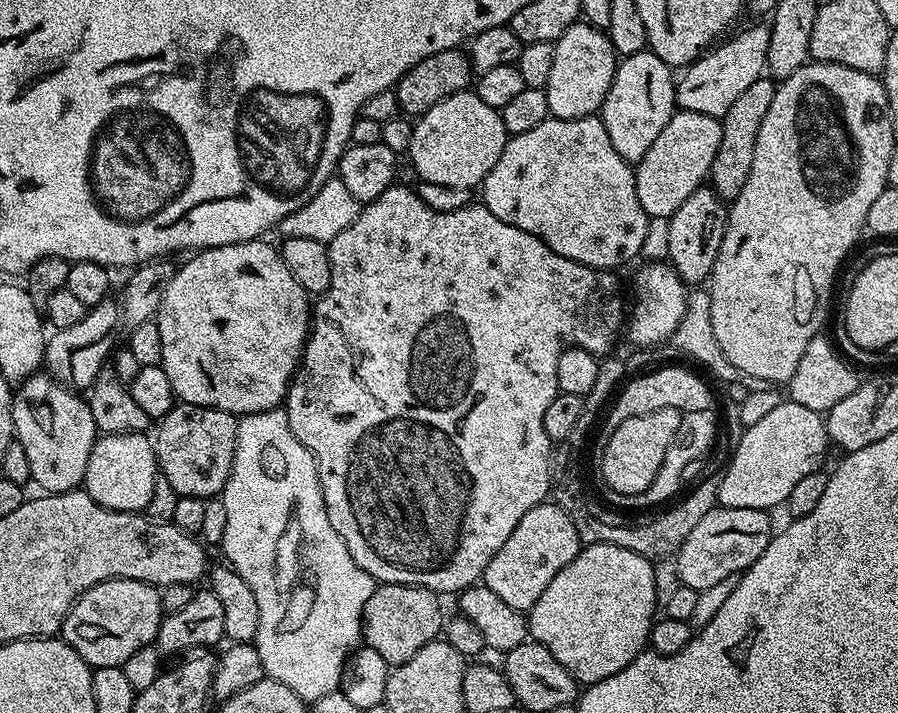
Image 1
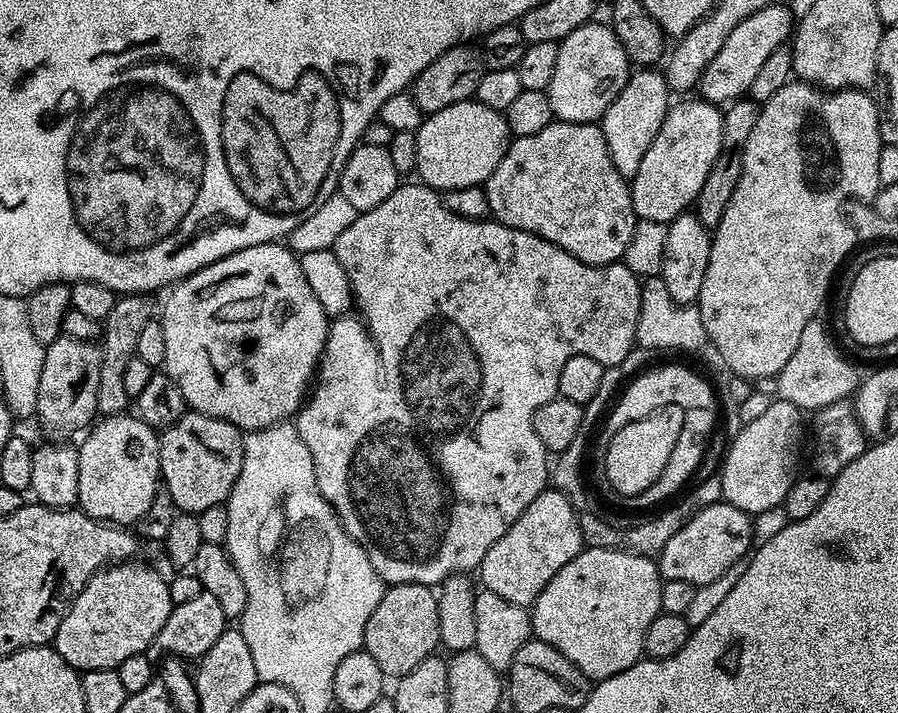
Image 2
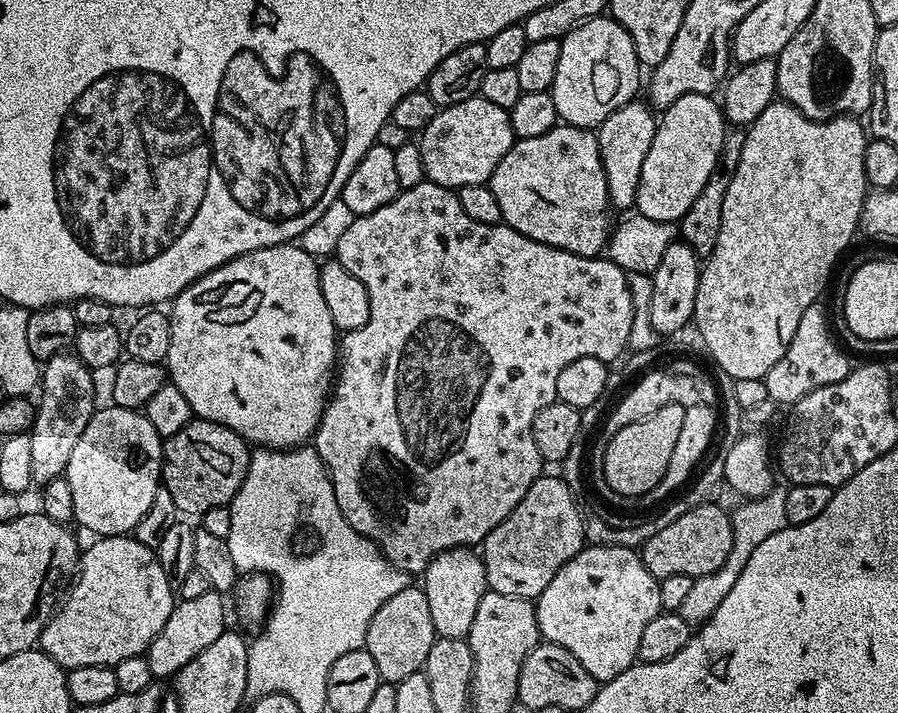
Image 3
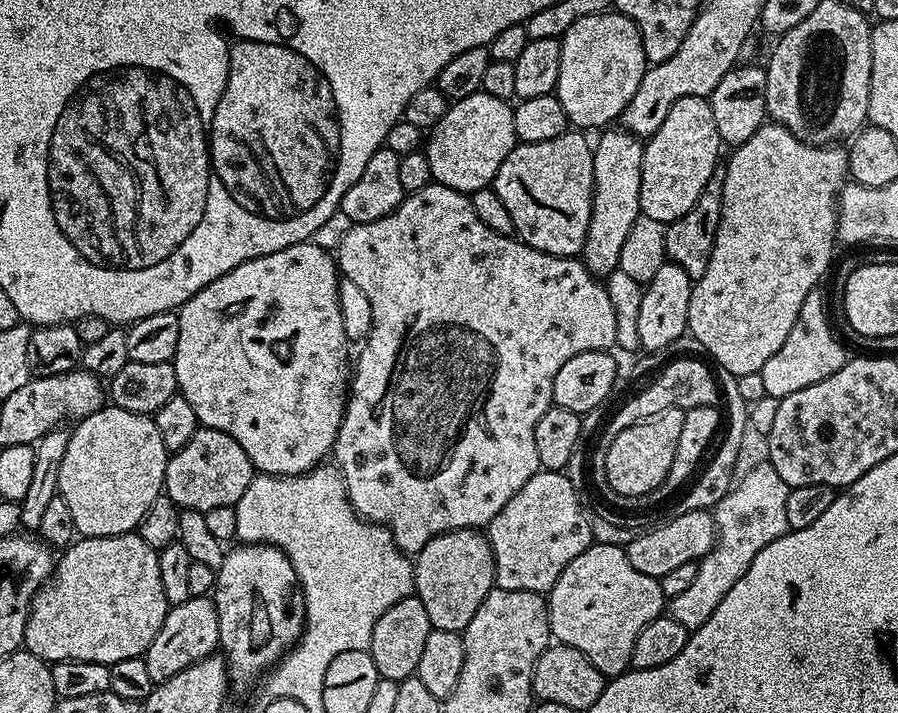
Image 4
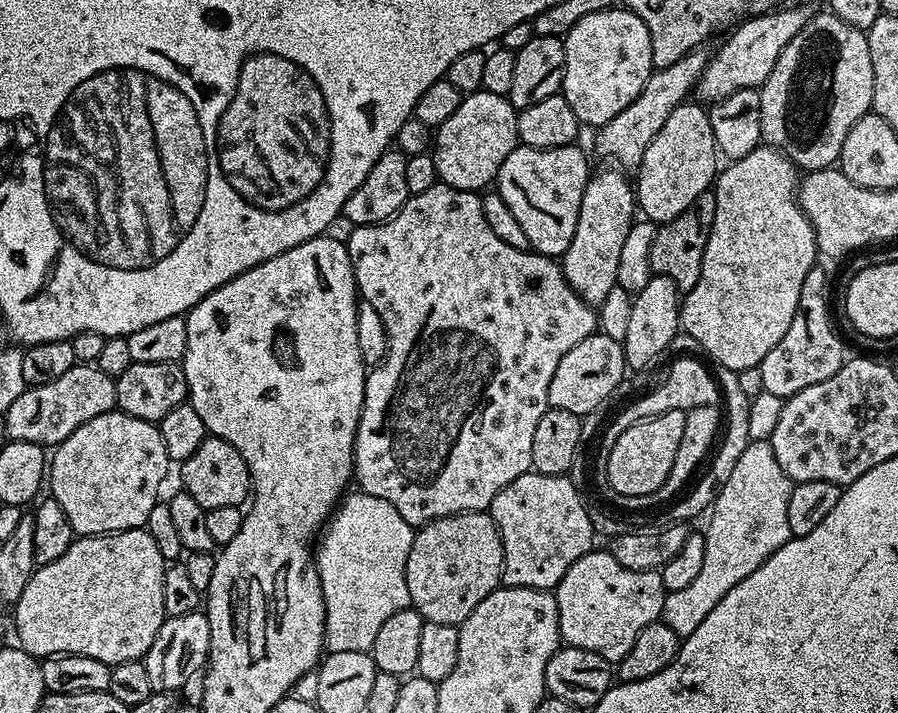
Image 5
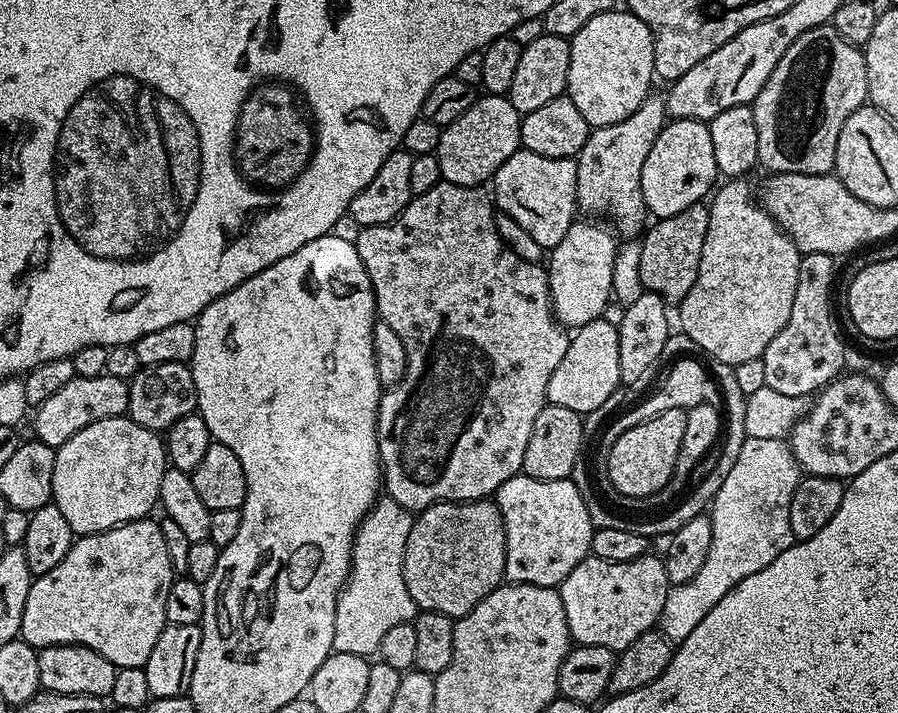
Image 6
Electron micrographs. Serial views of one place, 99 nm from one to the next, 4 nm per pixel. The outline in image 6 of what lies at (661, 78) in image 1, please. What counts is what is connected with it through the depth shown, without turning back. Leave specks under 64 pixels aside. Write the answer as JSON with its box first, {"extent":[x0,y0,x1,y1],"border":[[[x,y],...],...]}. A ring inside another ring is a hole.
{"extent":[547,218,617,330],"border":[[[577,218],[573,220],[570,230],[566,230],[562,242],[547,253],[552,313],[565,329],[575,330],[586,322],[601,319],[608,305],[613,303],[612,283],[617,247],[617,233],[607,223],[596,218]]]}

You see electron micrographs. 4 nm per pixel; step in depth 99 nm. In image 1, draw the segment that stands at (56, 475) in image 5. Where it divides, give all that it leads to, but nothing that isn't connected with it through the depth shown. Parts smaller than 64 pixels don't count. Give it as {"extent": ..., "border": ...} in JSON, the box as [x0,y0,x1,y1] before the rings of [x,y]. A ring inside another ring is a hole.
{"extent":[82,433,157,513],"border":[[[145,433],[104,434],[96,439],[90,450],[82,488],[98,506],[119,512],[143,513],[150,502],[150,494],[154,494],[157,475],[156,451]]]}

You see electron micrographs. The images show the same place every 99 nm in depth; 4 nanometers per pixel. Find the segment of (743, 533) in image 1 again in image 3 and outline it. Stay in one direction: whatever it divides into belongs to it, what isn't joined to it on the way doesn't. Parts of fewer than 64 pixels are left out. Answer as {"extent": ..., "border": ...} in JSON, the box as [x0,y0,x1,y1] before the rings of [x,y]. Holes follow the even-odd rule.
{"extent":[640,502,734,581],"border":[[[713,502],[686,510],[686,514],[674,518],[670,526],[662,526],[654,538],[640,545],[640,561],[646,570],[650,570],[653,578],[662,581],[671,578],[673,574],[686,574],[693,578],[705,576],[714,574],[714,570],[726,562],[726,554],[730,554],[730,546],[734,542],[732,518],[718,505]]]}

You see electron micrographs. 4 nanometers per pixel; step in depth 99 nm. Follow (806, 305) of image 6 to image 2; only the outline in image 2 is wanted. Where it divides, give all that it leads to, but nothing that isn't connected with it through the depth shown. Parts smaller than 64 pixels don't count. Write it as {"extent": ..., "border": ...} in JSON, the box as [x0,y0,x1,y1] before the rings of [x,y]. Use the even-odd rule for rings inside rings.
{"extent":[774,320,862,414],"border":[[[811,320],[806,330],[802,330],[802,338],[798,338],[798,347],[794,349],[794,354],[790,354],[790,362],[786,362],[786,366],[782,366],[780,373],[774,377],[775,395],[808,414],[816,414],[834,402],[851,397],[862,379],[862,372],[840,353],[831,334],[824,329],[822,320]]]}

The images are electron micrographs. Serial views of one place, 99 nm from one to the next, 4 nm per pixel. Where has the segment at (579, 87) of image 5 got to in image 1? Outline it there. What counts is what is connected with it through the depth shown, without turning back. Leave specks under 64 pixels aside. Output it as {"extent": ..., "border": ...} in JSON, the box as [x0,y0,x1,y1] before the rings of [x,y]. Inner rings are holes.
{"extent":[546,22,617,120],"border":[[[587,22],[569,26],[566,34],[559,36],[554,44],[554,66],[546,89],[549,113],[558,120],[577,120],[599,113],[610,82],[614,82],[617,63],[616,48],[605,29]]]}

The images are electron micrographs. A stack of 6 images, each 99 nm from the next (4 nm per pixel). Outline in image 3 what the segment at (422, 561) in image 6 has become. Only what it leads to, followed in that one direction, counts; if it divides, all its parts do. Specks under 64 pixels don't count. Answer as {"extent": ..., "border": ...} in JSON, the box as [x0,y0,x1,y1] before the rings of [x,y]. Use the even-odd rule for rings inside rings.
{"extent":[422,547,489,639],"border":[[[471,547],[446,550],[430,561],[422,573],[422,580],[437,637],[465,639],[470,626],[474,626],[478,602],[482,602],[485,592],[489,591],[483,555]]]}

